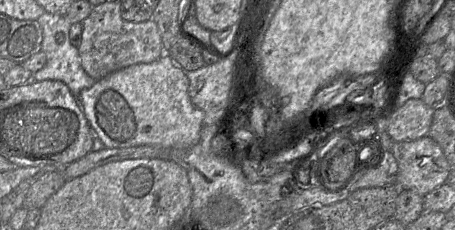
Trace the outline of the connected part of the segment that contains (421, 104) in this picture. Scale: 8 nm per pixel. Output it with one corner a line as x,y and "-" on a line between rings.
411,98
389,114
387,134
393,141
411,141
428,135
435,109
421,98

